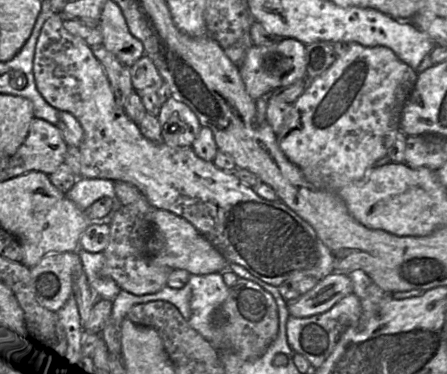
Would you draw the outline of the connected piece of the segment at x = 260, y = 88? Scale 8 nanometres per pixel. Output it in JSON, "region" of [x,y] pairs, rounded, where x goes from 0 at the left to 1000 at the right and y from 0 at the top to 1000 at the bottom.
{"region":[[[633,102],[595,123],[562,120],[535,176],[550,243],[570,270],[586,257],[602,257],[620,235],[687,209],[685,184],[685,120],[655,102]]]}

